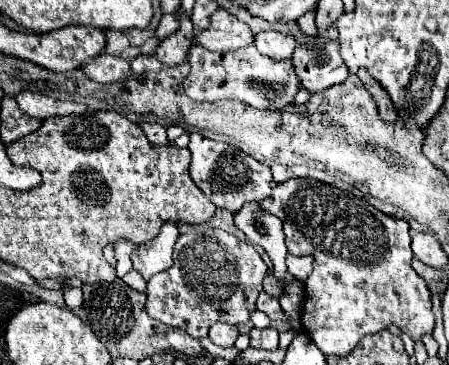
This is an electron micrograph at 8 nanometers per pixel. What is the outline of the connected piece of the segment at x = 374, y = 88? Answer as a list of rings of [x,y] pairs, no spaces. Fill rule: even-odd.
[[[359,69],[357,75],[359,75],[361,83],[367,87],[367,91],[371,93],[371,97],[375,99],[379,117],[381,117],[383,121],[393,121],[393,123],[399,121],[399,115],[397,115],[397,111],[395,111],[395,107],[393,107],[389,95],[387,95],[387,91],[385,91],[375,79],[371,79],[371,75],[367,73],[367,69]]]

